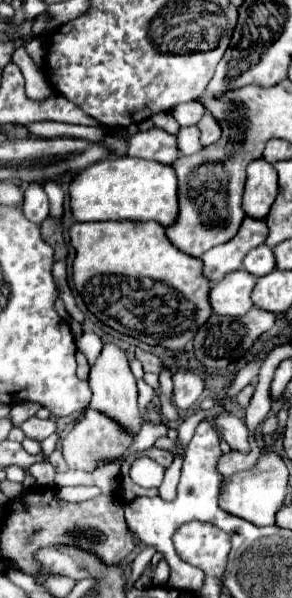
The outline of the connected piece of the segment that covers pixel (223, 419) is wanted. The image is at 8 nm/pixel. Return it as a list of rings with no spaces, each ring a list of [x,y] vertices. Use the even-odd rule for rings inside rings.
[[[221,412],[213,418],[213,424],[221,438],[235,450],[245,450],[249,452],[247,444],[247,428],[241,418],[237,418],[233,412]]]

